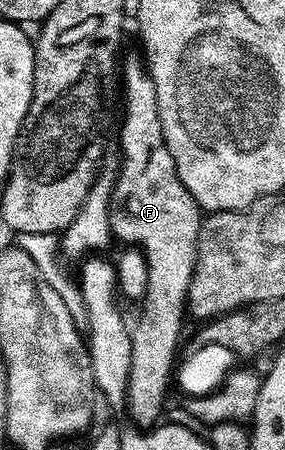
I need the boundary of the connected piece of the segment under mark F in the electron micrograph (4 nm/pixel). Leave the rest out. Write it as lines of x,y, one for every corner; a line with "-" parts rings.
129,57
125,61
125,122
121,125
121,149
125,152
125,162
121,165
121,174
116,175
113,187
110,211
112,213
112,236
117,241
126,241
129,247
136,247
145,254
149,268
147,295
140,302
141,314
137,317
137,326
132,326
133,346
131,347
131,365
128,387
127,417
134,421
136,428
149,431
162,420
165,413
165,400
169,397
169,379
174,378
178,364
177,348
181,345
181,332
187,322
189,307
189,288
193,282
193,272
197,266
197,244
201,234
203,210
197,201
183,187
177,174
175,159
165,142
163,125
159,119
155,85
149,78
144,60

